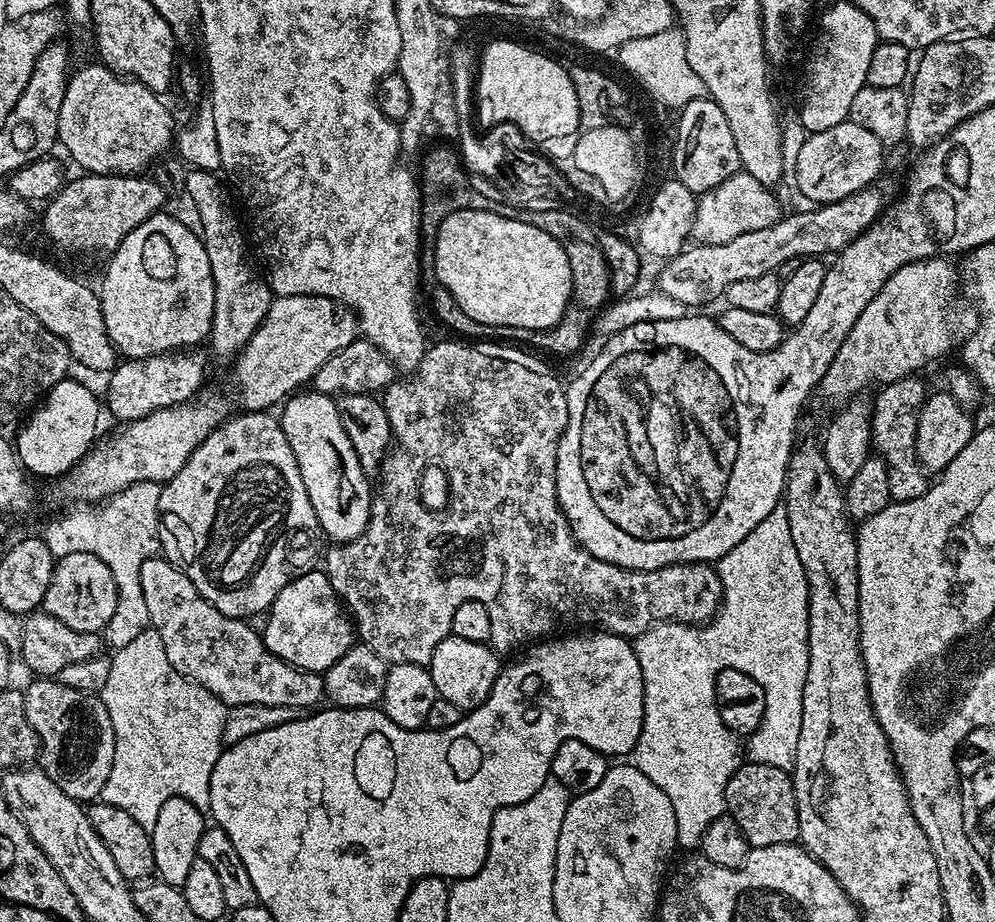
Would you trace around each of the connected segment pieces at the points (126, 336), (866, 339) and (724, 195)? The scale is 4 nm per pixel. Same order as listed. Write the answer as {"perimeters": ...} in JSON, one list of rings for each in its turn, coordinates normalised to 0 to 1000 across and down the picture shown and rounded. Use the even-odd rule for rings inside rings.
{"perimeters":[[[[168,229],[156,230],[135,249],[112,274],[105,305],[98,308],[105,357],[122,387],[145,390],[149,386],[162,386],[165,382],[193,380],[210,368],[215,345],[215,302],[211,280],[207,280],[205,261],[181,239],[168,234]]],[[[953,280],[924,282],[901,294],[874,332],[862,341],[858,358],[850,362],[850,371],[824,411],[823,428],[851,436],[868,427],[876,415],[887,419],[924,405],[924,399],[951,385],[969,356],[969,338],[961,331],[961,291],[957,284]]],[[[747,184],[741,187],[701,216],[694,255],[705,265],[729,265],[747,252],[770,249],[770,245],[778,245],[778,241],[785,236],[786,227],[776,208],[779,207],[773,201],[762,197],[762,193],[754,188]]]]}

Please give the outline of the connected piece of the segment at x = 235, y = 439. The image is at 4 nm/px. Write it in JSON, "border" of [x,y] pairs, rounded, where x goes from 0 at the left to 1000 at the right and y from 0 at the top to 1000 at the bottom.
{"border":[[[242,446],[242,451],[230,450],[225,459],[212,469],[208,475],[191,492],[187,505],[175,514],[161,530],[159,540],[159,553],[161,554],[161,572],[159,574],[159,590],[164,602],[172,610],[187,627],[191,627],[193,634],[199,640],[215,662],[219,662],[228,668],[240,668],[242,670],[254,670],[260,666],[268,665],[272,659],[275,649],[295,627],[315,619],[319,615],[320,604],[323,602],[322,586],[324,578],[322,567],[316,557],[316,549],[312,549],[312,540],[308,536],[308,527],[304,523],[304,514],[299,510],[299,501],[295,497],[295,488],[291,488],[291,479],[287,479],[287,471],[283,471],[283,462],[276,450],[268,446],[250,447]]]}

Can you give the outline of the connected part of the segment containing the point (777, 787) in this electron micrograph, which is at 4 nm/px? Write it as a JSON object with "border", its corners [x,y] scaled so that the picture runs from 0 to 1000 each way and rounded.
{"border":[[[752,826],[732,846],[728,864],[731,884],[745,898],[755,919],[798,915],[803,912],[804,893],[795,841],[781,839],[774,831]]]}

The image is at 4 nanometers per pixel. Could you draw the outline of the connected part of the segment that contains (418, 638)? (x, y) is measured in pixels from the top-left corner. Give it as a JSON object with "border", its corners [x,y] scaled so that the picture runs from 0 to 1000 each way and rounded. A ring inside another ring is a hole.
{"border":[[[454,367],[458,369],[446,369],[443,373],[438,373],[427,381],[426,387],[422,389],[422,397],[417,406],[411,407],[409,410],[395,411],[394,415],[386,422],[384,426],[384,437],[388,445],[388,453],[392,458],[392,466],[394,467],[394,476],[396,478],[391,491],[386,497],[386,502],[382,505],[380,520],[382,520],[382,529],[380,525],[380,536],[374,540],[374,561],[368,570],[368,575],[360,584],[356,584],[350,590],[334,592],[334,595],[327,598],[324,603],[324,618],[332,627],[334,639],[338,641],[339,646],[348,656],[349,663],[352,665],[353,671],[356,674],[357,684],[360,687],[361,697],[366,698],[372,705],[376,705],[376,709],[380,709],[380,714],[384,714],[387,720],[393,722],[395,720],[424,720],[427,722],[433,721],[434,707],[440,701],[440,696],[444,696],[448,691],[454,689],[454,671],[456,670],[456,662],[460,662],[460,657],[464,657],[464,653],[484,653],[484,657],[488,657],[488,662],[492,666],[492,679],[494,680],[494,693],[492,702],[499,709],[508,709],[514,703],[526,704],[528,701],[534,700],[536,696],[542,696],[548,692],[554,691],[556,688],[562,687],[566,677],[595,677],[600,682],[613,685],[617,690],[625,690],[628,692],[638,692],[645,689],[656,677],[662,677],[669,672],[679,672],[682,677],[706,678],[714,674],[724,659],[724,653],[727,649],[726,631],[723,629],[721,617],[715,611],[705,610],[702,612],[674,612],[668,616],[661,618],[653,618],[652,620],[642,620],[641,618],[633,618],[632,616],[622,616],[608,607],[602,607],[592,601],[588,594],[584,594],[579,589],[579,584],[575,579],[575,573],[571,569],[571,564],[567,560],[567,555],[563,552],[563,547],[559,543],[559,493],[561,492],[561,479],[565,475],[565,471],[569,466],[569,458],[571,457],[571,426],[568,418],[563,418],[563,412],[559,408],[554,408],[551,405],[551,399],[542,390],[544,387],[530,386],[528,379],[523,375],[512,375],[507,371],[467,371],[462,367]],[[429,503],[443,503],[446,507],[446,512],[450,515],[450,529],[454,533],[454,543],[451,544],[450,551],[454,556],[451,560],[437,560],[432,552],[426,551],[426,547],[422,543],[422,515],[426,512],[426,507]]]}

